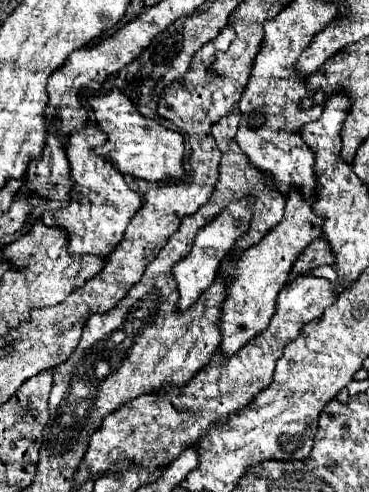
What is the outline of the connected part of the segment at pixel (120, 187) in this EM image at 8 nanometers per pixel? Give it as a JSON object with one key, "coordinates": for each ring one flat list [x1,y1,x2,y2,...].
{"coordinates":[[83,125,75,135,71,133,67,143,67,157,73,171,73,195,65,209,53,213,53,223,49,223,49,211,41,215,45,225,59,225,69,231,69,253,91,253,107,257,119,239,123,237,131,215,141,207,141,197,125,183,125,177,115,171,107,157,95,153,95,145,103,145,107,137,103,133,93,133,93,125]]}

